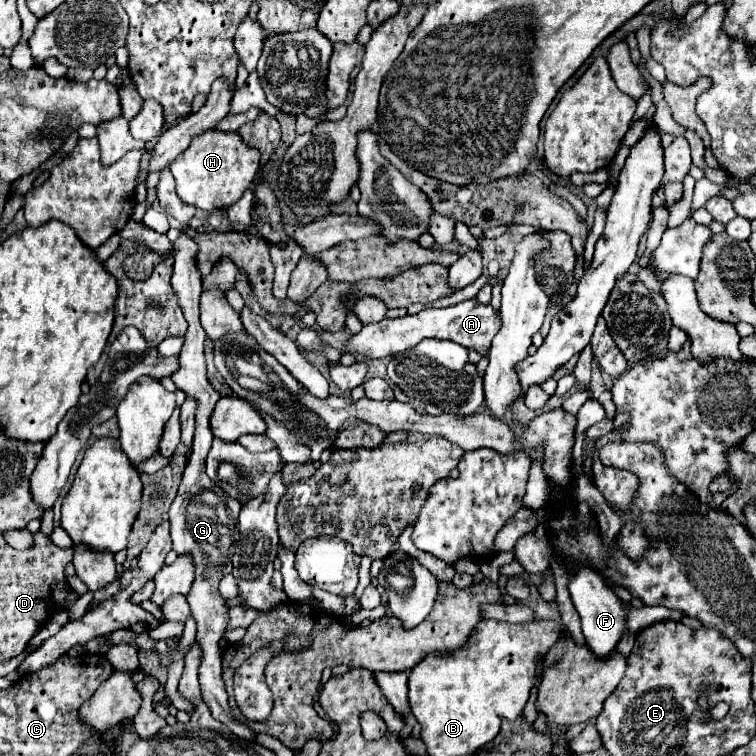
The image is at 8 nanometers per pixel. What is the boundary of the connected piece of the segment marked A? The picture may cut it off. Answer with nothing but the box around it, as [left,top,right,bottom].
[348,299,502,359]

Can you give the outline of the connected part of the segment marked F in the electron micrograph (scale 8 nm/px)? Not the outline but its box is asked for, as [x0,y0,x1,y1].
[568,567,684,659]

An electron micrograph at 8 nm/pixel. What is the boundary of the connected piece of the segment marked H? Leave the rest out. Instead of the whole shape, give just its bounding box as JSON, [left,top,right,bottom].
[170,129,260,213]

